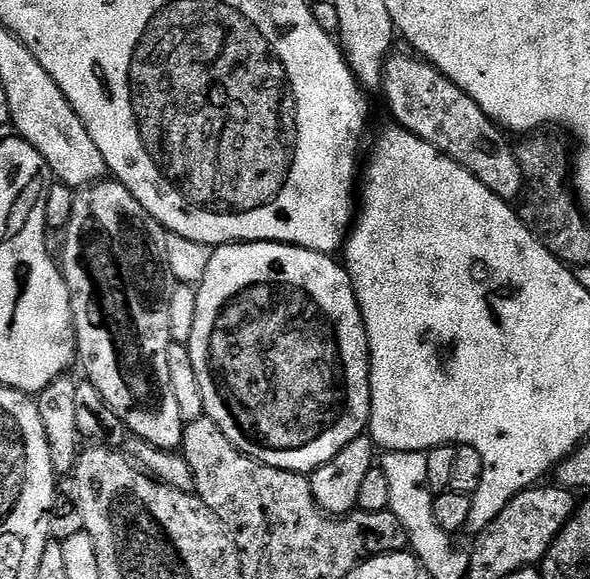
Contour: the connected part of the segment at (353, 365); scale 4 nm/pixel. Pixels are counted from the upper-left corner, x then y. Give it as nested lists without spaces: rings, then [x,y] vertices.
[[[226,243],[225,246],[216,248],[211,257],[211,265],[207,265],[207,273],[202,277],[199,286],[196,288],[197,300],[193,303],[193,328],[189,331],[187,346],[191,353],[191,365],[195,365],[195,377],[199,377],[199,389],[203,393],[205,402],[205,415],[214,419],[225,432],[232,432],[233,419],[241,426],[241,431],[247,438],[253,442],[251,454],[253,458],[258,459],[260,463],[265,463],[269,467],[278,467],[288,471],[299,471],[302,473],[312,473],[317,468],[322,467],[343,445],[355,441],[355,437],[366,434],[369,425],[369,410],[371,409],[371,389],[369,388],[369,338],[365,332],[365,322],[361,316],[361,310],[357,304],[357,294],[353,288],[353,282],[349,279],[349,272],[345,270],[340,262],[337,263],[332,254],[323,251],[312,251],[307,247],[293,247],[289,243]]]

